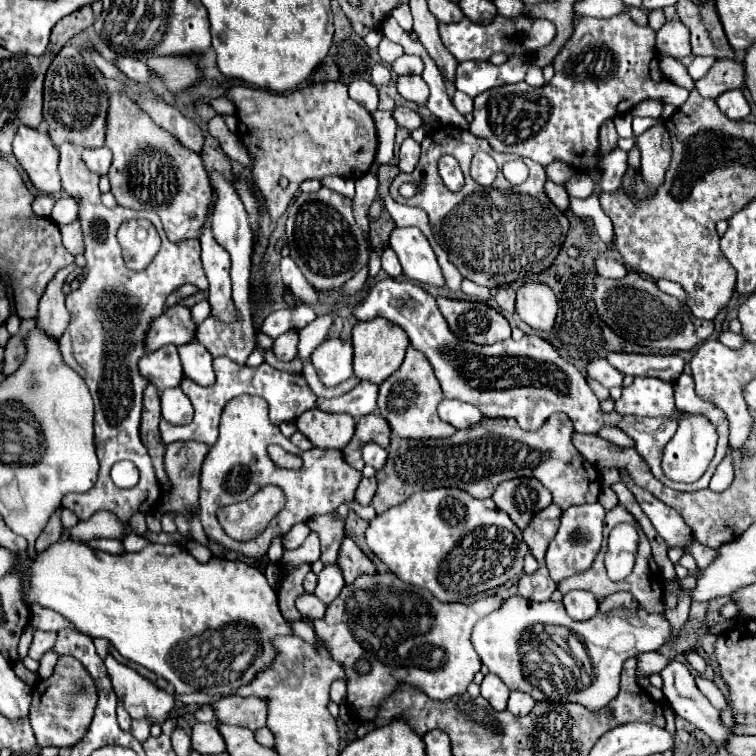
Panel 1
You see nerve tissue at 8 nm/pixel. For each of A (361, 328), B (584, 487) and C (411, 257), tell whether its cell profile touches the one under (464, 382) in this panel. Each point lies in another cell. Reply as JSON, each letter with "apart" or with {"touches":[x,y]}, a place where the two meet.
{"A":{"touches":[392,322]},"B":{"touches":[537,428]},"C":{"touches":[416,282]}}

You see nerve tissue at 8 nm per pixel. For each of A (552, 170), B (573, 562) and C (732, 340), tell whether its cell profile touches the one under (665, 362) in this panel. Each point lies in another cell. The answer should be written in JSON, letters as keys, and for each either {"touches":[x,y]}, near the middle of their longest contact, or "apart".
{"A":"apart","B":"apart","C":"apart"}

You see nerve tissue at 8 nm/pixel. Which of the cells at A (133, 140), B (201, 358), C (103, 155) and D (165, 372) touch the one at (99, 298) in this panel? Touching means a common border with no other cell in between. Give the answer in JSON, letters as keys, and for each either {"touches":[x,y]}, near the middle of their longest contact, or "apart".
{"A":{"touches":[160,222]},"B":"apart","C":{"touches":[86,165]},"D":{"touches":[138,369]}}

